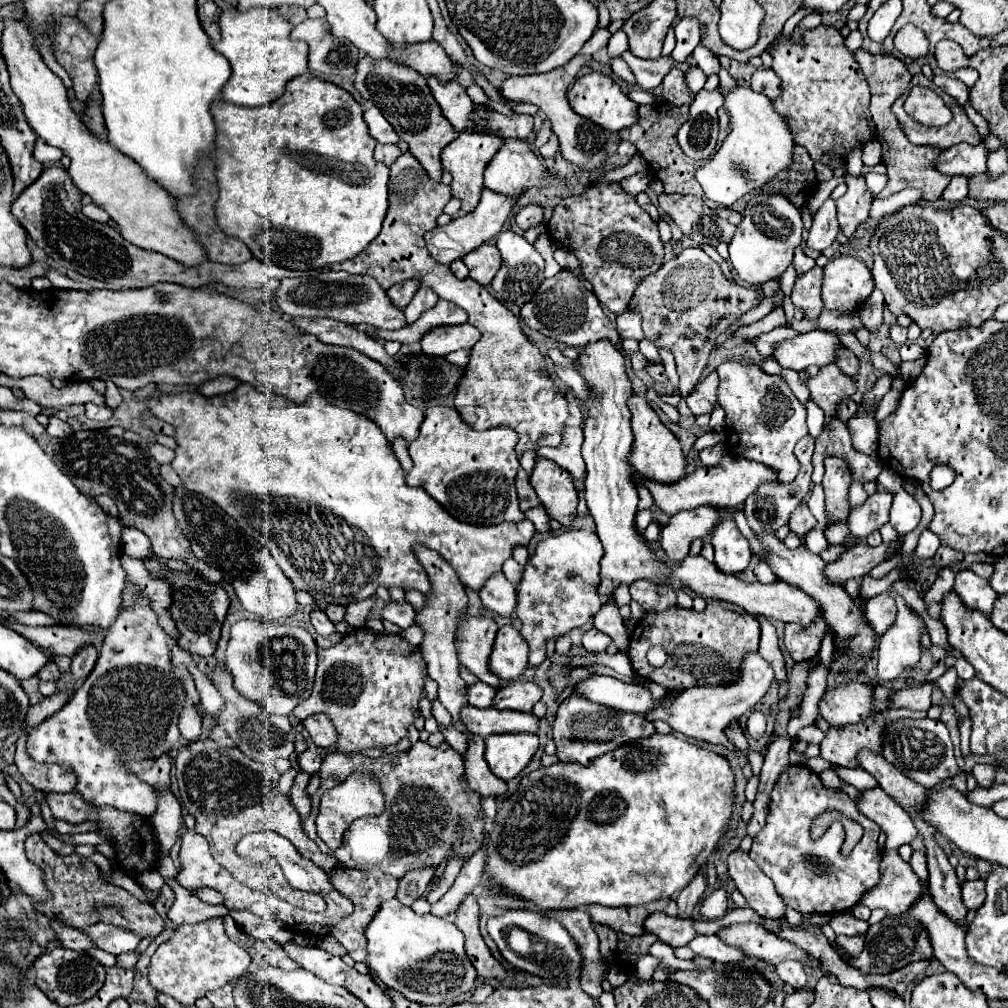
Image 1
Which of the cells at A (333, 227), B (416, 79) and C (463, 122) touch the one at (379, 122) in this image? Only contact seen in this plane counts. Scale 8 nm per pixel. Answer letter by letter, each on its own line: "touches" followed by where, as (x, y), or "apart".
A: touches (367, 127)
B: touches (386, 119)
C: apart

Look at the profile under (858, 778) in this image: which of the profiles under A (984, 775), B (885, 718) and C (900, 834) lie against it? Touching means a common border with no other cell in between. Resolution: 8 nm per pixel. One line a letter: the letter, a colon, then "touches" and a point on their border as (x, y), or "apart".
A: apart
B: touches (845, 767)
C: touches (869, 788)

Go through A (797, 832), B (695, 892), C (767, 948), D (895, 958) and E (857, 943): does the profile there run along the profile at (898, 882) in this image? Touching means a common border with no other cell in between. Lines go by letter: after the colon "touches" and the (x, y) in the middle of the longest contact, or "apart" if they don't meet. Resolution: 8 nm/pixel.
A: touches (879, 878)
B: apart
C: apart
D: touches (896, 914)
E: apart

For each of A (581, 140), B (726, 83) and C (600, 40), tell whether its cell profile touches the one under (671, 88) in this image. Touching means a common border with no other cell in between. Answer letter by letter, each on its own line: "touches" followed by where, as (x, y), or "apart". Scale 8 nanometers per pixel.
A: apart
B: apart
C: apart

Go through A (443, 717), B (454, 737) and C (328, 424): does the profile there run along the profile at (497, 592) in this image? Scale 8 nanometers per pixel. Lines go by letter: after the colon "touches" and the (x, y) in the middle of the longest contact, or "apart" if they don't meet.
A: apart
B: apart
C: touches (488, 578)

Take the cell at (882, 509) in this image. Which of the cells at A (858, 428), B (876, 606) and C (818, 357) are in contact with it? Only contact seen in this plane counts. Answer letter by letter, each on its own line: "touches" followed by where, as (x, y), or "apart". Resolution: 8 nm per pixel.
A: apart
B: apart
C: apart

